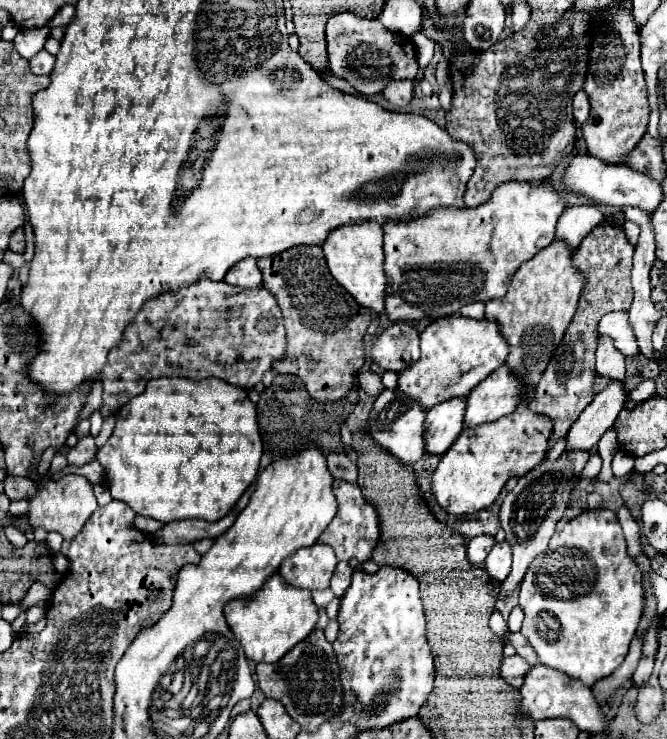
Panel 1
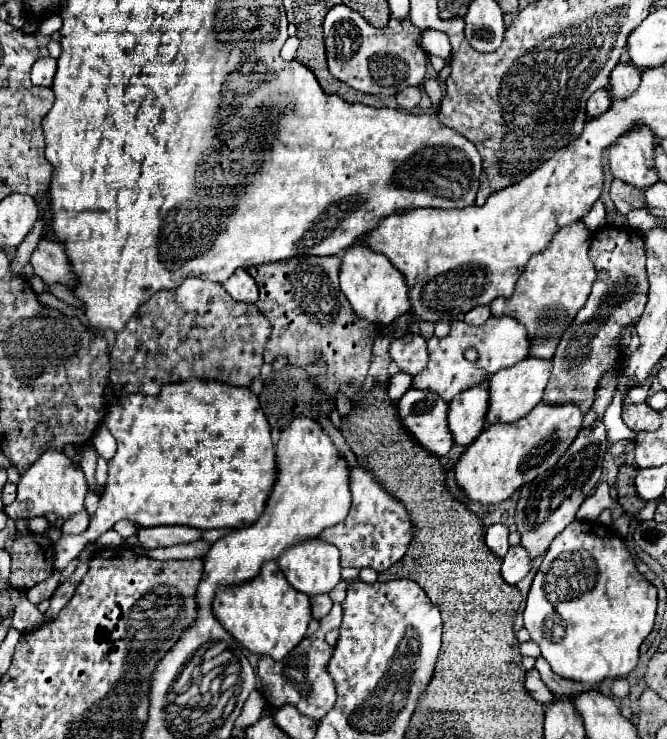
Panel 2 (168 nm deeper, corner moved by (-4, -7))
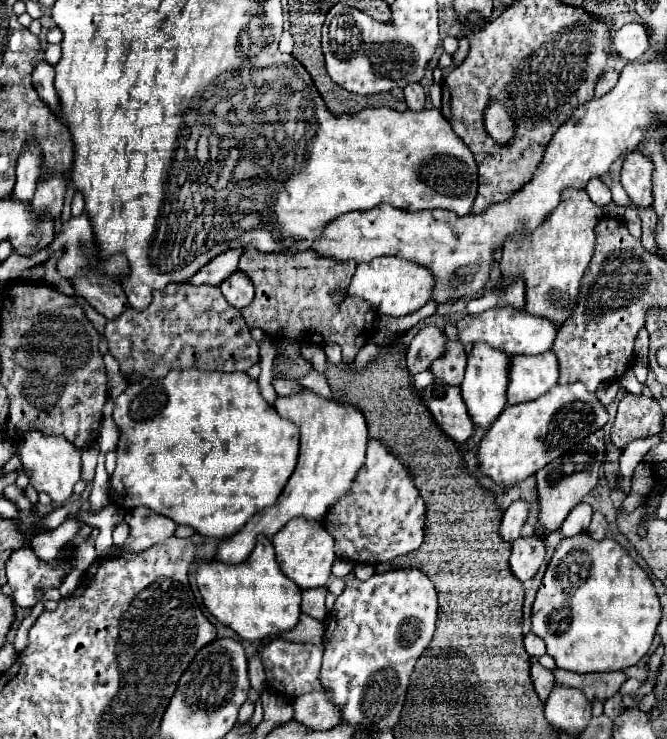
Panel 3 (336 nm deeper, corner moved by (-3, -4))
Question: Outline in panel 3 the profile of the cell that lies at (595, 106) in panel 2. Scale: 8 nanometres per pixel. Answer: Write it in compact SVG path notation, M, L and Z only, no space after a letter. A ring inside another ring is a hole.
M607 69L607 71L601 75L601 79L597 81L597 87L595 87L595 97L605 95L607 91L611 91L611 89L615 87L617 79L619 79L619 73L617 73L615 69Z

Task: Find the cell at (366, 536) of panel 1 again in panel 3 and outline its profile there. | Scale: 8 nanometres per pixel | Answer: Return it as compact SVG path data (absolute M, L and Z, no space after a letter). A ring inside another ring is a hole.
M369 441L365 463L351 485L351 495L345 495L329 509L323 525L335 539L337 557L377 565L419 549L423 543L425 503L407 469L379 441Z

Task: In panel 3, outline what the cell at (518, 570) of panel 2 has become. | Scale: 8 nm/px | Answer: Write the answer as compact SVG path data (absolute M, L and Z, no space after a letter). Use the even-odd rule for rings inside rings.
M533 535L533 537L519 537L511 543L511 557L509 557L509 565L511 565L511 573L519 579L519 581L527 581L531 579L537 569L541 567L543 559L545 559L545 545L543 539Z

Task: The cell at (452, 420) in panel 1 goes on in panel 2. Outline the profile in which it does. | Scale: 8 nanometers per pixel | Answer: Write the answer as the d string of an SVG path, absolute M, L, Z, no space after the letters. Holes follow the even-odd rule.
M488 380L474 384L450 402L448 424L454 434L454 442L468 446L484 430L484 418L488 412Z

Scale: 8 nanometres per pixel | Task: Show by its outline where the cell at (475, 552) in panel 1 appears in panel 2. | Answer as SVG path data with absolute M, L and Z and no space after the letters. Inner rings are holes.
M492 524L492 526L488 526L488 530L486 530L486 544L488 544L488 548L490 548L496 556L500 556L500 558L504 558L504 554L506 554L508 548L510 548L510 544L508 544L508 534L510 534L510 530L508 530L506 524Z

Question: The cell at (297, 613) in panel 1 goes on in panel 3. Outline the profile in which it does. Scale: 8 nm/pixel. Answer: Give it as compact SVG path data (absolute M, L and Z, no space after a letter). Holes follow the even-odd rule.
M261 537L247 563L225 565L225 563L203 563L197 569L197 585L205 607L219 623L231 627L241 639L261 641L277 637L289 629L295 629L301 617L301 589L283 575L275 561L273 545Z

